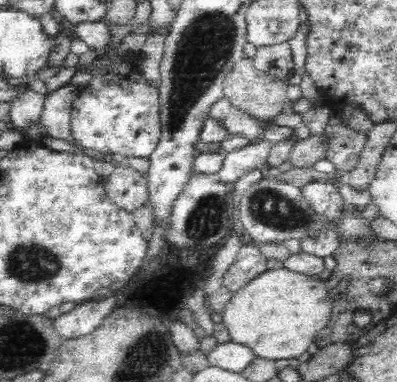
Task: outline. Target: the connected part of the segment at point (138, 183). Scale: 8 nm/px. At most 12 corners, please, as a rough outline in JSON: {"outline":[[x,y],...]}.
{"outline":[[114,164],[108,198],[130,214],[150,200],[148,174]]}

